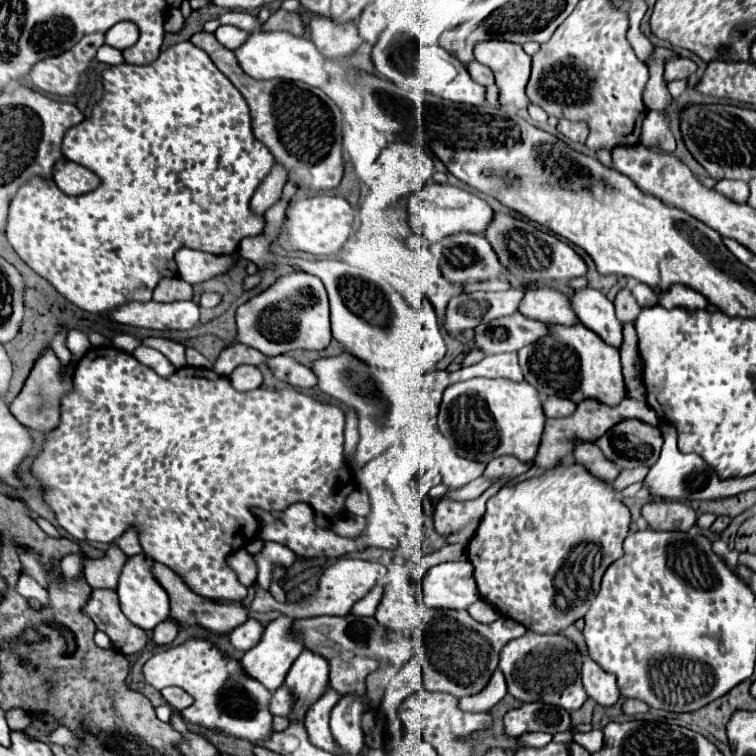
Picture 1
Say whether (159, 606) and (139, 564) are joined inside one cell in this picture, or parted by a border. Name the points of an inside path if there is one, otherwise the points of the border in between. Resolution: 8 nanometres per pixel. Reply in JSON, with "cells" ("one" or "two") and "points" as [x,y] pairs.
{"cells":"one","points":[[148,601],[148,579]]}

